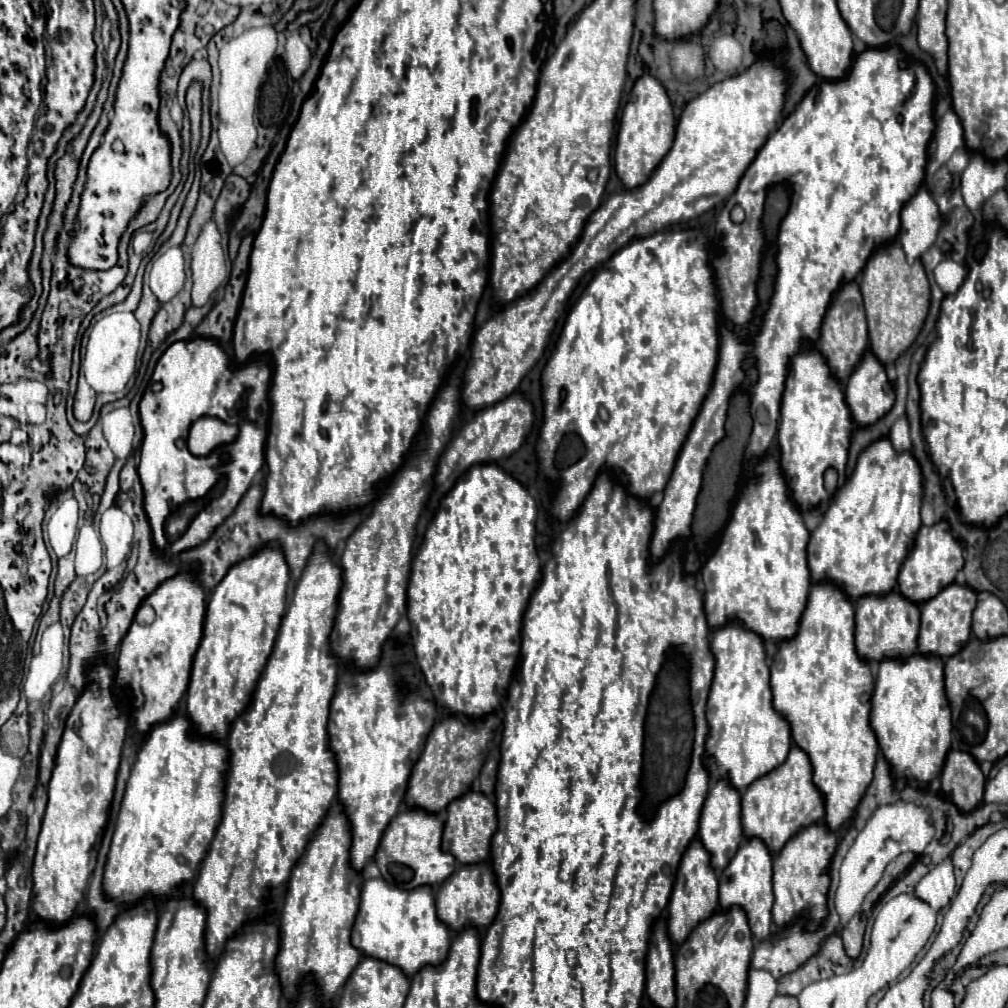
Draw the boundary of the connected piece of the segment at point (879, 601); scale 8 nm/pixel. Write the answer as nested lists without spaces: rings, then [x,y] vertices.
[[[897,590],[867,594],[855,600],[855,624],[855,646],[861,658],[881,660],[881,654],[889,654],[889,650],[897,650],[897,654],[913,654],[917,650],[919,606]]]

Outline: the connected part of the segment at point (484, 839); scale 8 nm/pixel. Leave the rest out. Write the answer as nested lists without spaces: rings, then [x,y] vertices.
[[[467,790],[463,796],[455,798],[445,808],[445,838],[443,838],[443,846],[459,862],[481,862],[481,858],[489,858],[491,836],[493,836],[495,830],[497,830],[495,804],[481,792]]]

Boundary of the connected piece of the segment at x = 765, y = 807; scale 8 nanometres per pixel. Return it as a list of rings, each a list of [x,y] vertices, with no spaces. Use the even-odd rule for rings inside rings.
[[[793,744],[787,760],[771,770],[769,774],[753,780],[741,794],[743,804],[743,826],[745,836],[757,834],[767,846],[771,854],[777,854],[781,846],[789,840],[789,834],[797,830],[797,826],[809,826],[809,822],[817,822],[817,818],[825,816],[823,794],[813,784],[813,768],[807,754]]]

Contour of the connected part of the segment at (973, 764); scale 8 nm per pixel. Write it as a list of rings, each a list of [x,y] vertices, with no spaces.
[[[949,750],[941,770],[943,794],[957,802],[961,810],[973,810],[983,802],[985,776],[977,760],[961,750]]]

